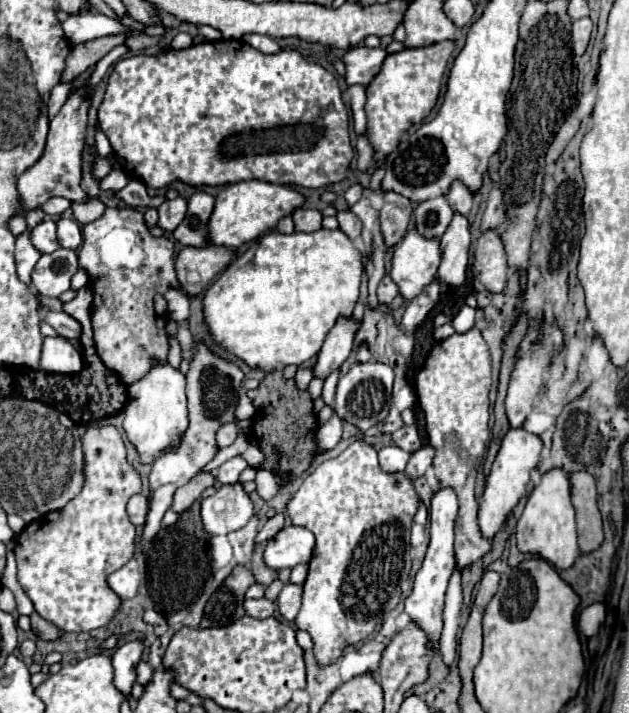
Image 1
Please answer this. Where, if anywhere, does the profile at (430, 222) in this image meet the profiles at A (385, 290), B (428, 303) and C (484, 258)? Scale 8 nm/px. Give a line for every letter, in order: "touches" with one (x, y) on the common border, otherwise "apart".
A: apart
B: apart
C: apart

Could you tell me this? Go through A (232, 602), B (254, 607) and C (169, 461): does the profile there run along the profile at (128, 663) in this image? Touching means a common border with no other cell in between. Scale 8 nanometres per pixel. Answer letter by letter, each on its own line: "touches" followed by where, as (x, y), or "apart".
A: apart
B: apart
C: apart

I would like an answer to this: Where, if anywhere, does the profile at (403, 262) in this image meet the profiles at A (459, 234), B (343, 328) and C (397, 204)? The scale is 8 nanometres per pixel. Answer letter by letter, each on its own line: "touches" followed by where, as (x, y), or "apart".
A: touches (440, 256)
B: apart
C: touches (401, 240)

